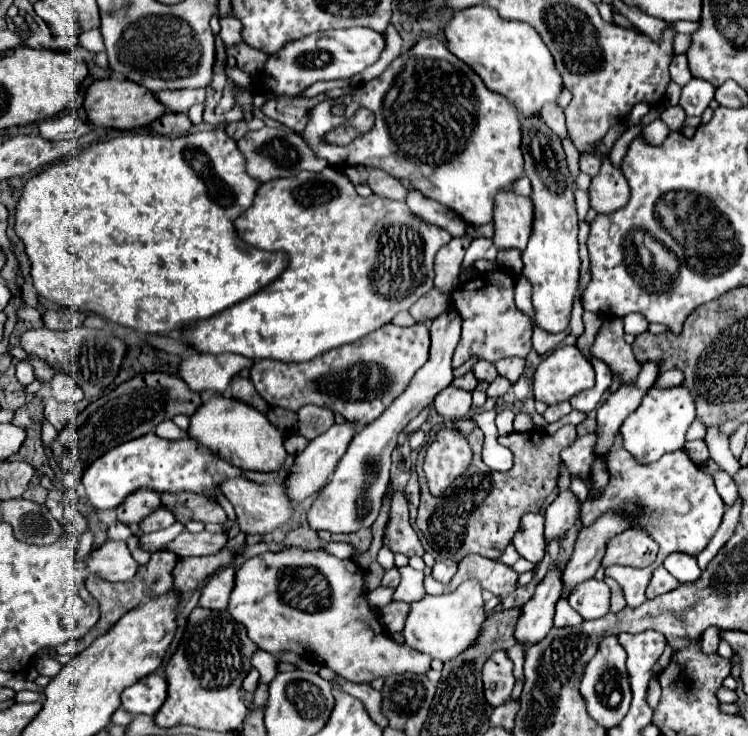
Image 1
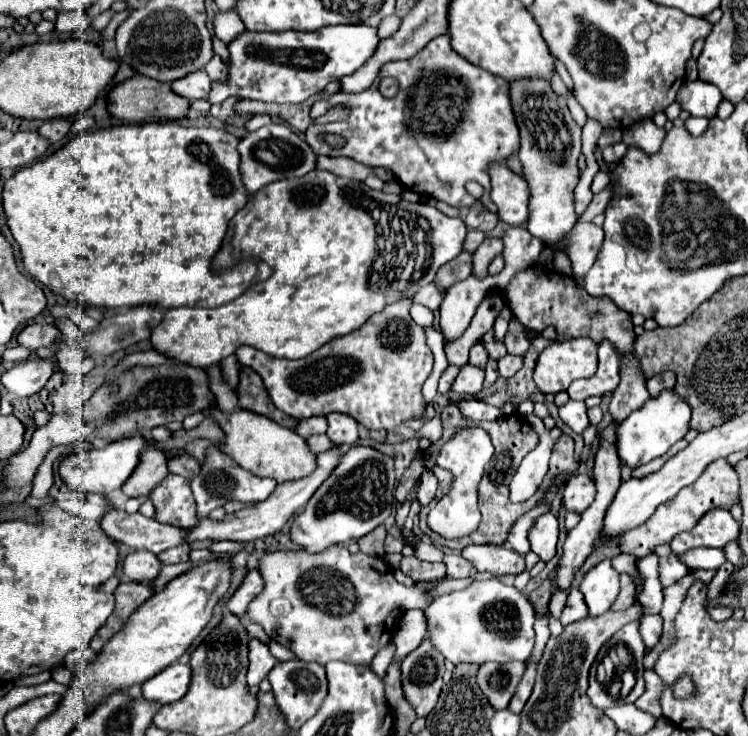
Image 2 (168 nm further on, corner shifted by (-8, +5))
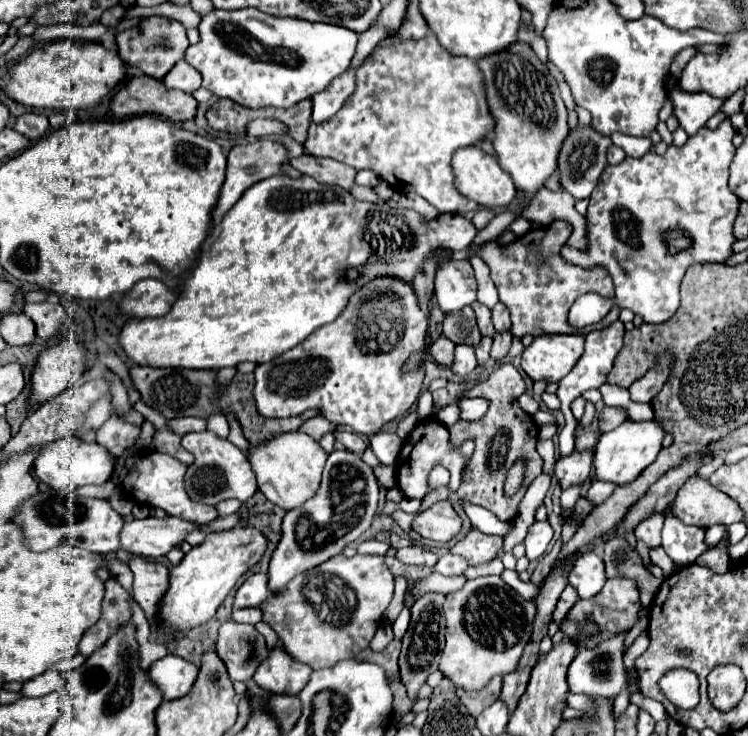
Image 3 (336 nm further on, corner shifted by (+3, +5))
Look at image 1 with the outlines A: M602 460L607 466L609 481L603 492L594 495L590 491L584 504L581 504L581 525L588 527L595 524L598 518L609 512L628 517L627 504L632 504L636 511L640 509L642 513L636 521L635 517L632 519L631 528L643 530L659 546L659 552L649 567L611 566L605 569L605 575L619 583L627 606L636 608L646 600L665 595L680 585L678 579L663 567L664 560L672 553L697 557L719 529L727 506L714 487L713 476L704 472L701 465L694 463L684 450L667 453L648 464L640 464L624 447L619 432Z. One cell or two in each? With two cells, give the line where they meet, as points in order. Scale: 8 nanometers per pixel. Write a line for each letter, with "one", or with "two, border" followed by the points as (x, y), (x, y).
A: two, border (662, 566), (659, 566), (649, 578), (644, 594), (647, 599)

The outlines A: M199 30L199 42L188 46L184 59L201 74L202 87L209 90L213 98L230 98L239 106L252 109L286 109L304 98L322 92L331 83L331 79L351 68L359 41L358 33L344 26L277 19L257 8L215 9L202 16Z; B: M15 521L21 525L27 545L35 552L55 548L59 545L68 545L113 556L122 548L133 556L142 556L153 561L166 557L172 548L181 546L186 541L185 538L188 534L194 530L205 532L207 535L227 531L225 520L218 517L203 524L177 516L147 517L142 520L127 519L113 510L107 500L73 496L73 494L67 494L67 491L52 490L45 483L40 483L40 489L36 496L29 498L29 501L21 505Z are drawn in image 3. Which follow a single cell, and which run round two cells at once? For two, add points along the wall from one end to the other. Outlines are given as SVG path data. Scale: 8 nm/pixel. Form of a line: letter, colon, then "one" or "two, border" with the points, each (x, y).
A: one
B: two, border (127, 519), (119, 535), (122, 547)

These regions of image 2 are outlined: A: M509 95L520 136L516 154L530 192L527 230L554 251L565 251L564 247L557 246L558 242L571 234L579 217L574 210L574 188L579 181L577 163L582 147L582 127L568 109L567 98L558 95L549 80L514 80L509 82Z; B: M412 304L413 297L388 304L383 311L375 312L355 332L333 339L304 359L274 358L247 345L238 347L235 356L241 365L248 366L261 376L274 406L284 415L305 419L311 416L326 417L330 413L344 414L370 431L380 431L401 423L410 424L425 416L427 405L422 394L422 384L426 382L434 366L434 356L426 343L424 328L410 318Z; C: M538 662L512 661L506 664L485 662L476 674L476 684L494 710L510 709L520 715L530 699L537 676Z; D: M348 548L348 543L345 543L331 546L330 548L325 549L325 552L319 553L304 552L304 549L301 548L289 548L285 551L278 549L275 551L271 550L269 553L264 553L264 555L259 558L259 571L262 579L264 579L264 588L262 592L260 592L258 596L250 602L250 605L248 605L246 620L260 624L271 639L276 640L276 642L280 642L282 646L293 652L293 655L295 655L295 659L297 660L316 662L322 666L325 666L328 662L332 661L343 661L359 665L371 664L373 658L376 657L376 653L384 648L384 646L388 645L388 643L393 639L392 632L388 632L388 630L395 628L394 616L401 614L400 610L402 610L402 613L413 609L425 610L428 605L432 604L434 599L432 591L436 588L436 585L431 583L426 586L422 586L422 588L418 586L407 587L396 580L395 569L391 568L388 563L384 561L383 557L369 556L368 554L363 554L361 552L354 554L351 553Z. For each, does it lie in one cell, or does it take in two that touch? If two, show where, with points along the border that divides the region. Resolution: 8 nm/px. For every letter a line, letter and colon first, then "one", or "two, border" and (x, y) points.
A: one
B: one
C: two, border (525, 663), (523, 673), (509, 700), (507, 708)
D: one

